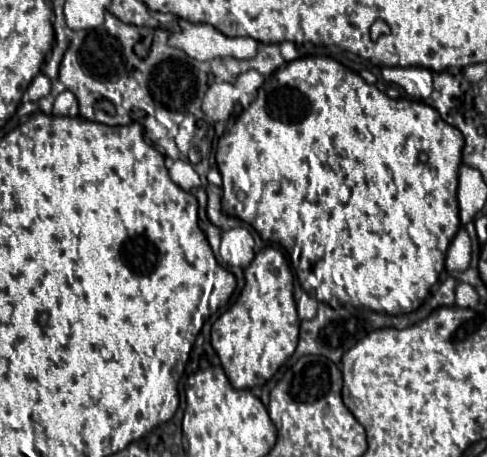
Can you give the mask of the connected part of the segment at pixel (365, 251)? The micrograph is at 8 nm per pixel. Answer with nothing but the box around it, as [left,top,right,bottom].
[216,56,464,315]

